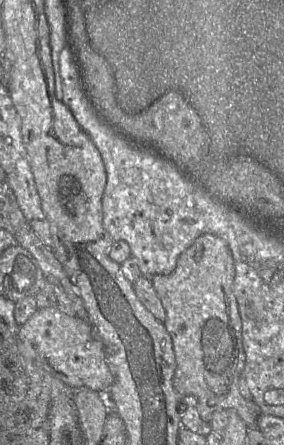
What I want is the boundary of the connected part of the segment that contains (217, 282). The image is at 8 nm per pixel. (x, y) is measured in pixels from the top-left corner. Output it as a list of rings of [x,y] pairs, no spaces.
[[[203,234],[184,251],[173,272],[151,277],[153,287],[165,312],[164,326],[171,336],[176,361],[173,378],[174,389],[182,396],[191,395],[197,399],[200,418],[210,423],[213,412],[234,409],[247,427],[257,427],[262,416],[254,401],[246,400],[240,393],[239,381],[245,366],[245,352],[242,338],[242,321],[237,300],[233,292],[235,278],[234,263],[226,242],[214,235]]]

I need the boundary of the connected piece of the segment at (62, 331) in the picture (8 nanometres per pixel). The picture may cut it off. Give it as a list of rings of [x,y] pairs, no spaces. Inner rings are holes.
[[[58,307],[38,309],[22,326],[17,337],[19,350],[26,358],[41,358],[71,388],[88,388],[105,394],[114,382],[102,342],[88,320],[70,316]]]

